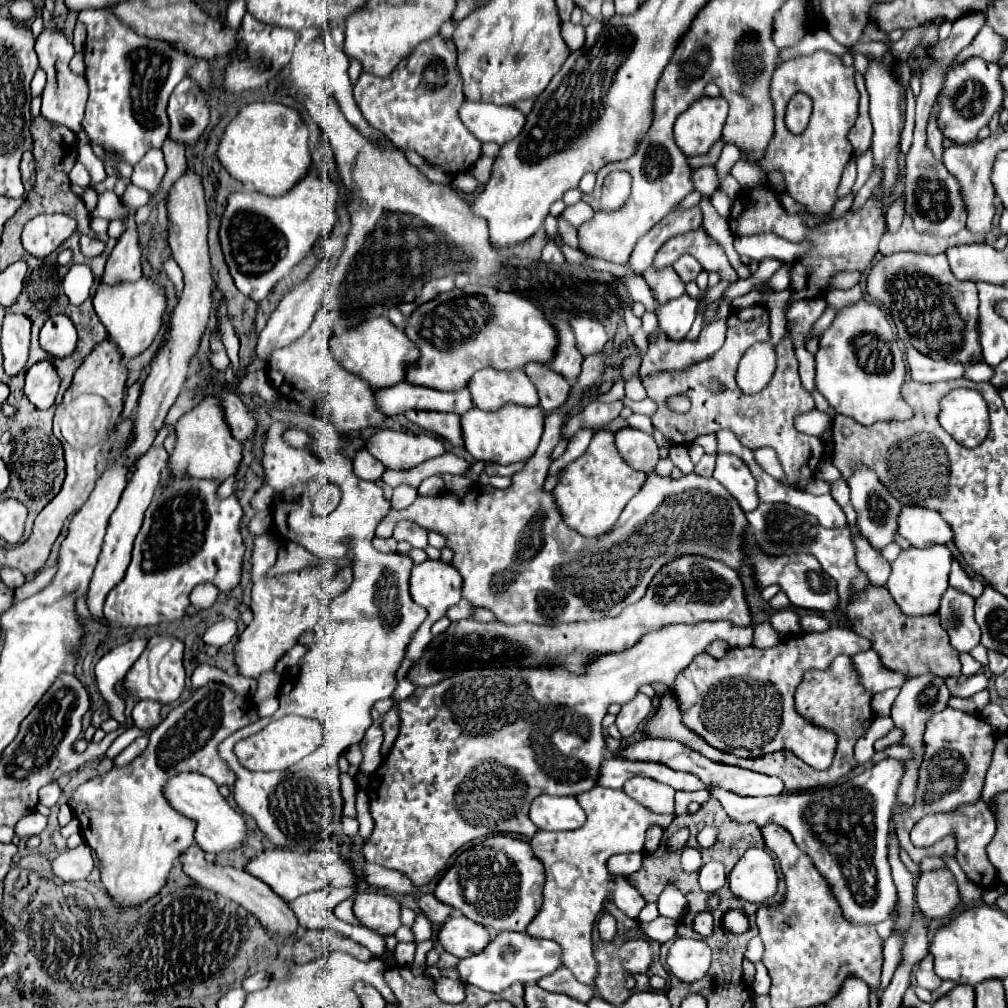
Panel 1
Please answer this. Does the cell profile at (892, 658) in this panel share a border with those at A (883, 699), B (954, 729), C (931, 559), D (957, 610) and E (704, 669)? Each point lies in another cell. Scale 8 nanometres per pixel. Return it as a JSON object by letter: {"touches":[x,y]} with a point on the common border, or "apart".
{"A":"apart","B":"apart","C":{"touches":[900,608]},"D":{"touches":[947,634]},"E":{"touches":[862,636]}}

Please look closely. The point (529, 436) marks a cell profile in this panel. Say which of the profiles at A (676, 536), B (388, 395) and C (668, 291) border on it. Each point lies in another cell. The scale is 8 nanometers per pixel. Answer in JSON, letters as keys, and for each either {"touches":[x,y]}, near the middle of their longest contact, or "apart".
{"A":{"touches":[539,440]},"B":{"touches":[467,409]},"C":"apart"}

